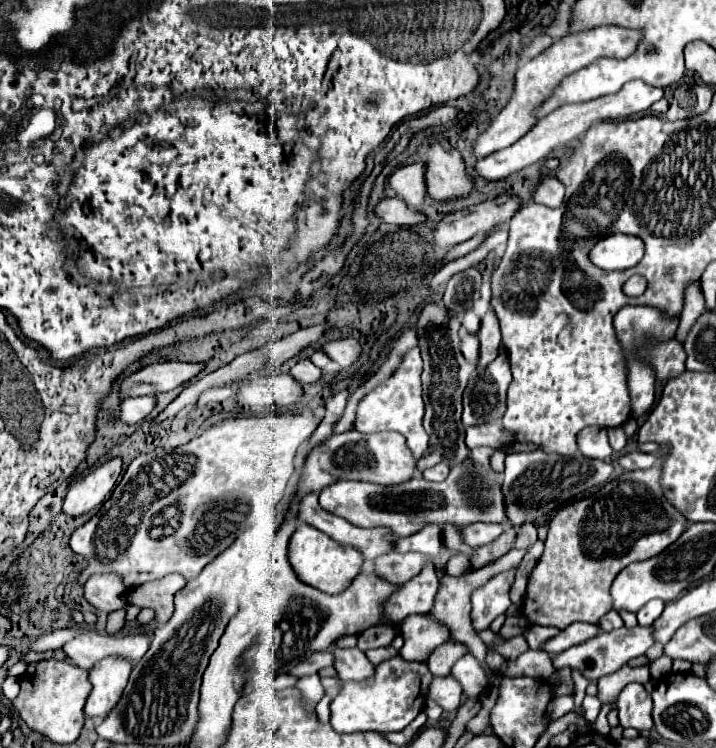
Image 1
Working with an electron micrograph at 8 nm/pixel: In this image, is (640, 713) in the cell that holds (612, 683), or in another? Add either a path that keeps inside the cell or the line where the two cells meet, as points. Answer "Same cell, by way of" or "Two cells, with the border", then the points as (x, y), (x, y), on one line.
Two cells, with the border (616, 701), (619, 697), (619, 694), (628, 684), (639, 683), (644, 685)

